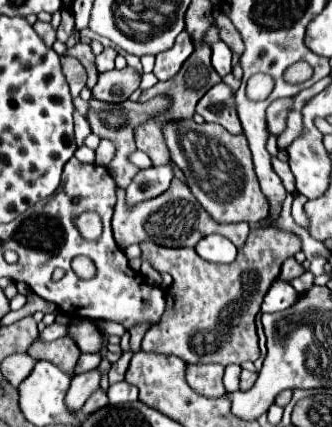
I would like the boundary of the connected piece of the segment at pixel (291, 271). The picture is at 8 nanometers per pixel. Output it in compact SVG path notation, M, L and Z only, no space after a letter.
M292 257L292 259L286 259L286 261L284 261L278 279L280 279L280 281L292 281L294 277L298 277L298 275L302 275L302 273L304 273L302 265L298 265L298 261Z

